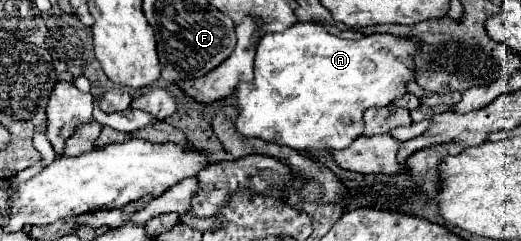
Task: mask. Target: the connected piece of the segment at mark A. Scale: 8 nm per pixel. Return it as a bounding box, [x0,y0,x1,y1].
[234,22,414,152]

